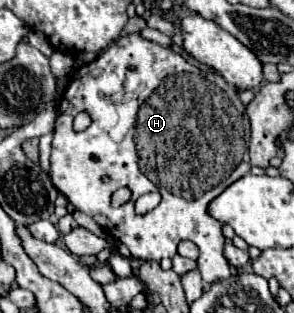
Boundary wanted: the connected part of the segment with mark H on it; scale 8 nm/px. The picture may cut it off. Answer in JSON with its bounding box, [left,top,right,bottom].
[50,33,250,287]

